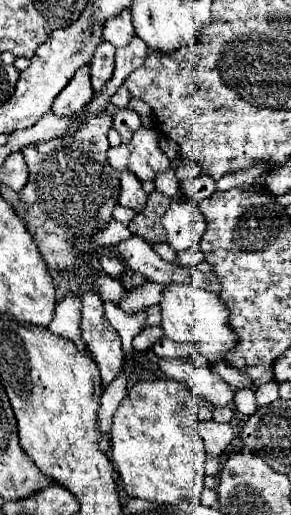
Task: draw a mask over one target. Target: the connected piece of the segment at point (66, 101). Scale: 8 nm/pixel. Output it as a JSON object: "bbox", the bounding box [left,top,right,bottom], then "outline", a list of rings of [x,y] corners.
{"bbox":[52,65,93,116],"outline":[[[84,65],[70,79],[68,87],[60,91],[60,95],[56,97],[56,103],[52,105],[52,113],[69,116],[80,112],[90,102],[93,93],[92,85],[90,85],[90,71],[88,71],[88,65]]]}

